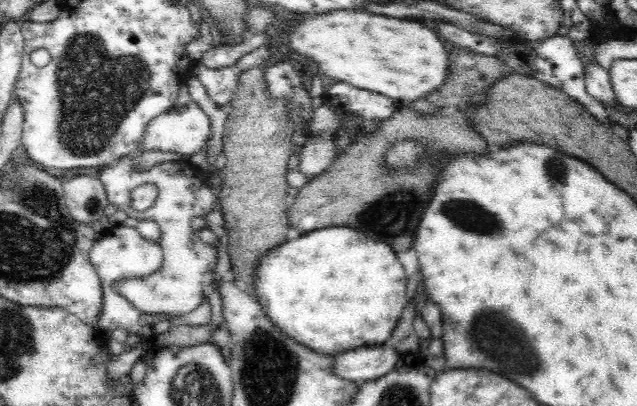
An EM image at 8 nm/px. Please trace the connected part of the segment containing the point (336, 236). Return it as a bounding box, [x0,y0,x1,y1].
[253,227,406,356]

